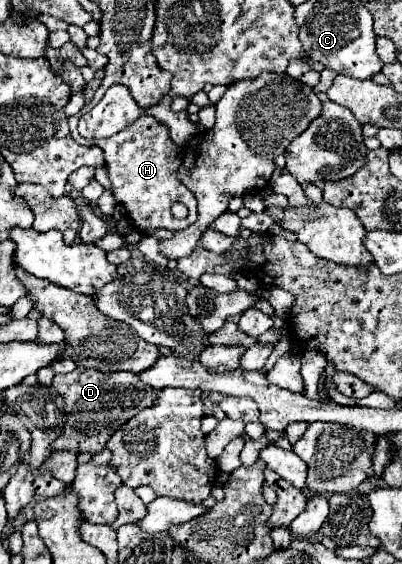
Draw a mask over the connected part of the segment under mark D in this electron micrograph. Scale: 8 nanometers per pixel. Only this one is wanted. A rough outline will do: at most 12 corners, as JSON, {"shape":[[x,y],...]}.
{"shape":[[135,373],[55,375],[67,425],[55,451],[101,453],[157,389]]}

